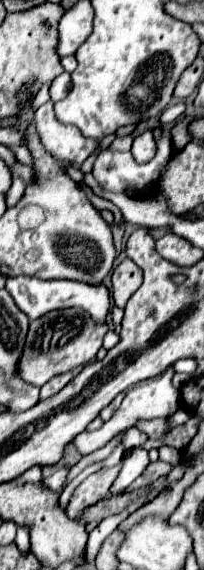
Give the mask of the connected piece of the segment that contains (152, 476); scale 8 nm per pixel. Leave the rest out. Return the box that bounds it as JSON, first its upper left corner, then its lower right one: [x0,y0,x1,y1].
[136,461,172,489]

